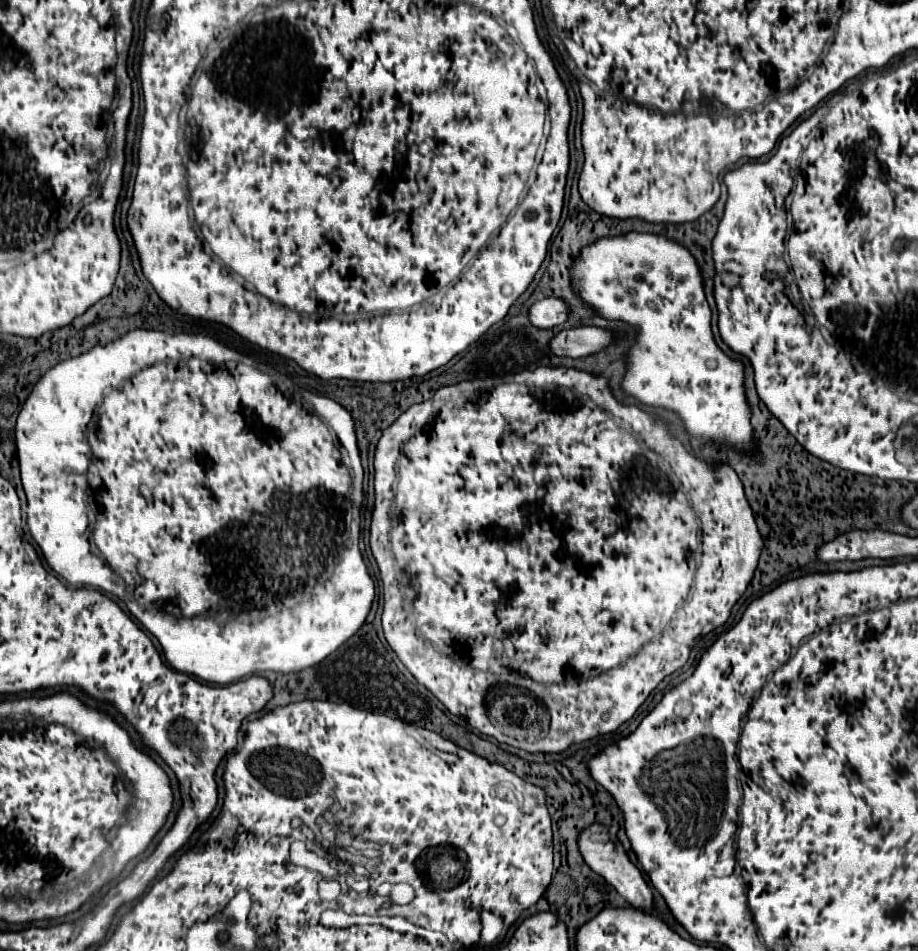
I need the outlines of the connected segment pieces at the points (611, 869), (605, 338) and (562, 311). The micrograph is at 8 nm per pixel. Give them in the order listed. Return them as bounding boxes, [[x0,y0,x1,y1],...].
[[578,822,652,912],[550,328,610,358],[528,298,568,330]]

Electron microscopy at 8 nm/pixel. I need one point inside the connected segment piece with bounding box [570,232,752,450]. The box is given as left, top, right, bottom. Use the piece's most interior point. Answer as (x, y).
(654, 285)

